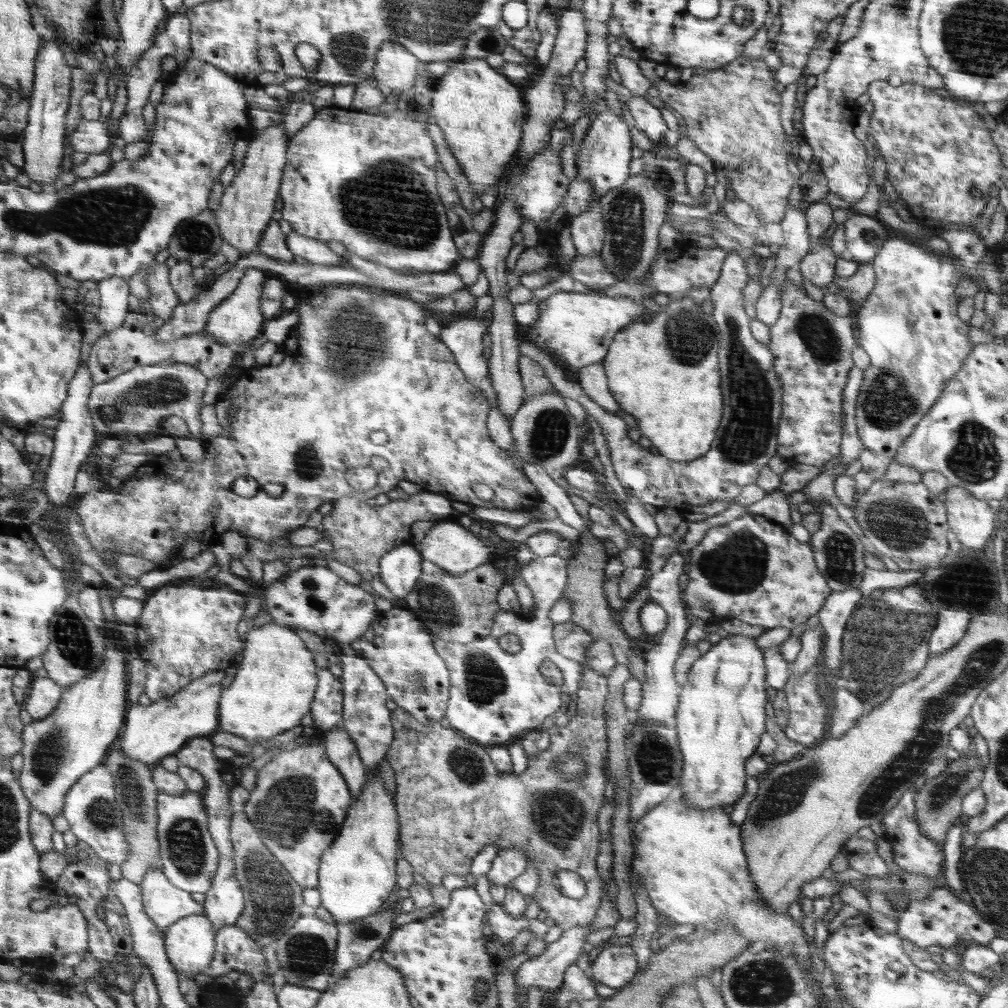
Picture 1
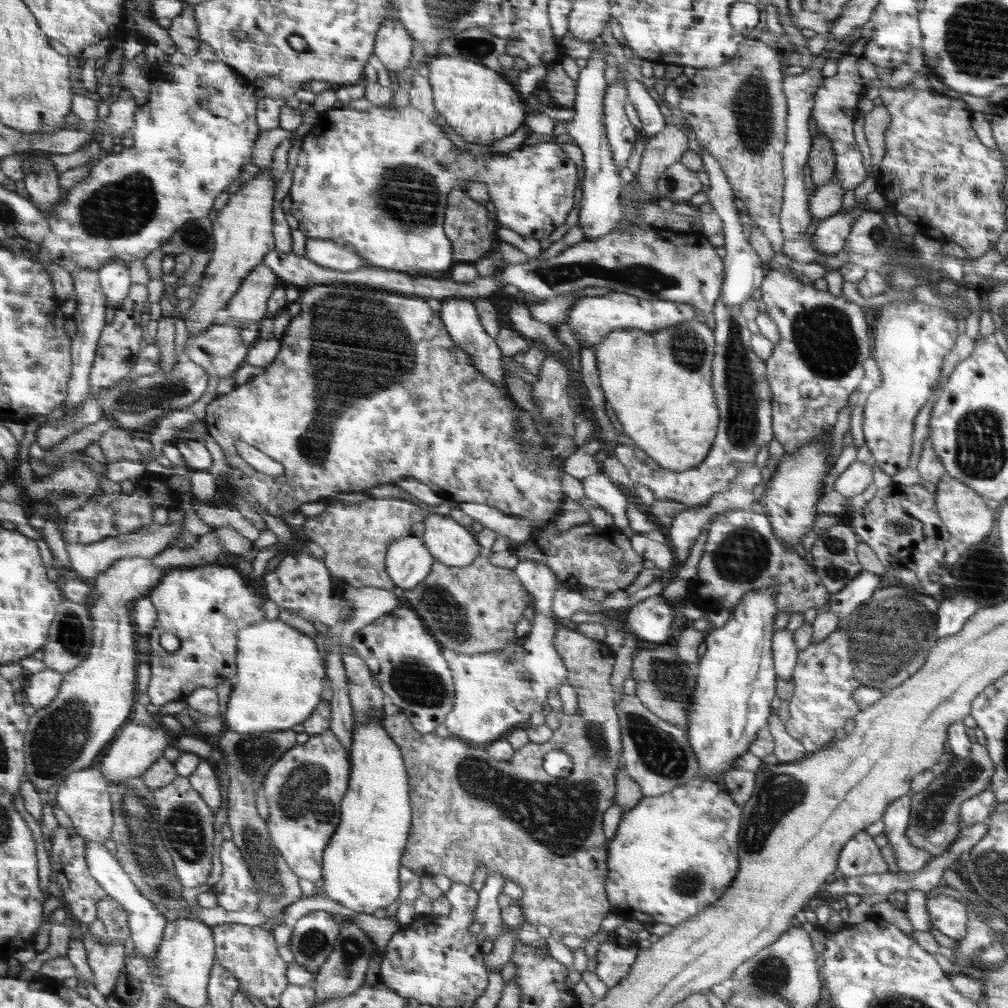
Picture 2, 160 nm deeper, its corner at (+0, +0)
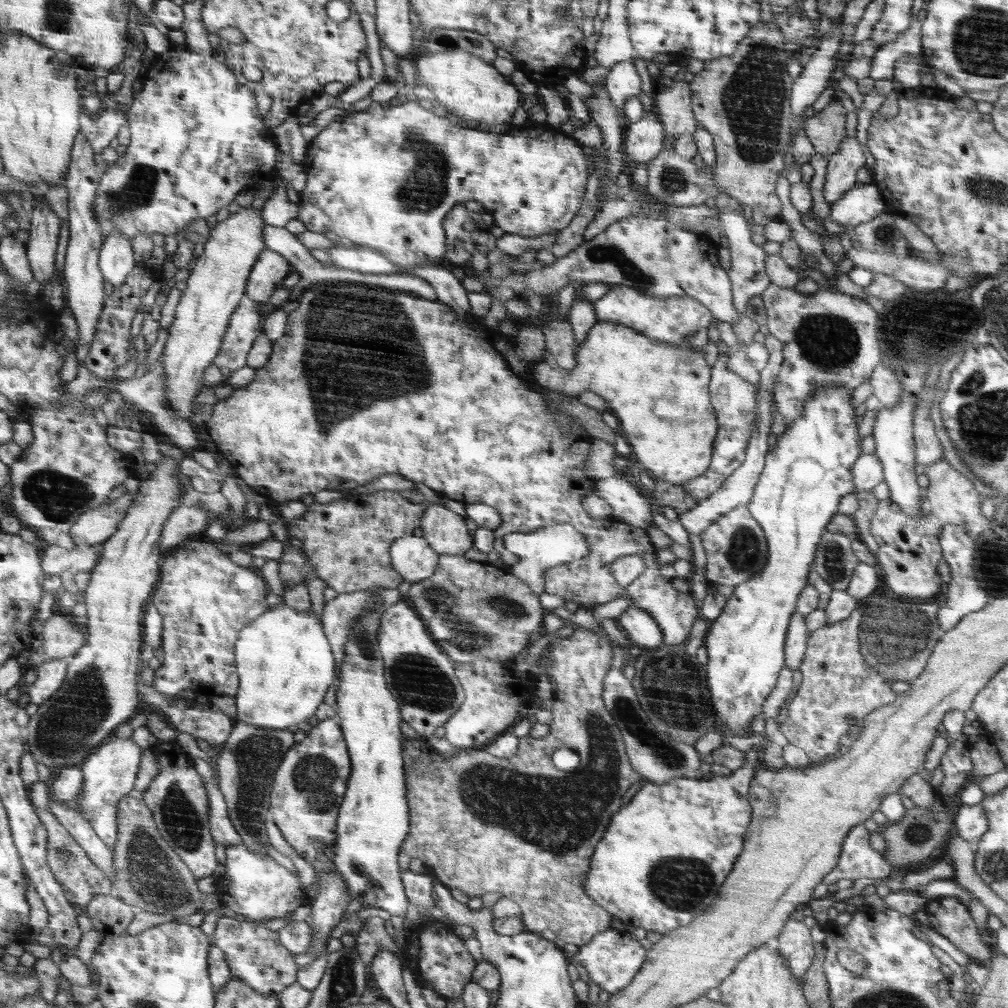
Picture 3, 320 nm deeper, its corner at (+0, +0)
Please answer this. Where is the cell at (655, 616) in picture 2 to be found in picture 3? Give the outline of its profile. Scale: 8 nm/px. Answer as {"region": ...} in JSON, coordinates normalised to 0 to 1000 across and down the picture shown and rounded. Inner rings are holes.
{"region":[[[626,601],[612,613],[626,639],[649,643],[658,640],[658,625],[641,606]]]}

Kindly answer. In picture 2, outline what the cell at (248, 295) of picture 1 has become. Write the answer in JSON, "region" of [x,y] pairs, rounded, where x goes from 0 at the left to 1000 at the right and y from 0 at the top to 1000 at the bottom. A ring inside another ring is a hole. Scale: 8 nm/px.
{"region":[[[258,261],[238,282],[235,292],[222,306],[230,313],[229,319],[240,327],[250,317],[257,320],[260,315],[267,313],[265,300],[273,290],[274,284],[276,284],[274,270],[266,263]]]}

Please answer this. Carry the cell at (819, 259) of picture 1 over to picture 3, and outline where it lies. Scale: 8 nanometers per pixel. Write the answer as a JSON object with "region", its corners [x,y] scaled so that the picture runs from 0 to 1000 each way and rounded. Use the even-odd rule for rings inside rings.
{"region":[[[867,181],[854,182],[824,202],[822,216],[829,222],[848,225],[880,208],[876,194]]]}

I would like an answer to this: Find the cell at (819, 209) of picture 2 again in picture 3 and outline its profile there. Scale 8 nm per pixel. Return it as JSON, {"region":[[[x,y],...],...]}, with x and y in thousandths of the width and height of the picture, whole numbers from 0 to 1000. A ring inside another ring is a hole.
{"region":[[[838,136],[835,145],[822,155],[817,182],[817,198],[824,204],[850,181],[851,167],[859,164],[857,149],[847,137]]]}

